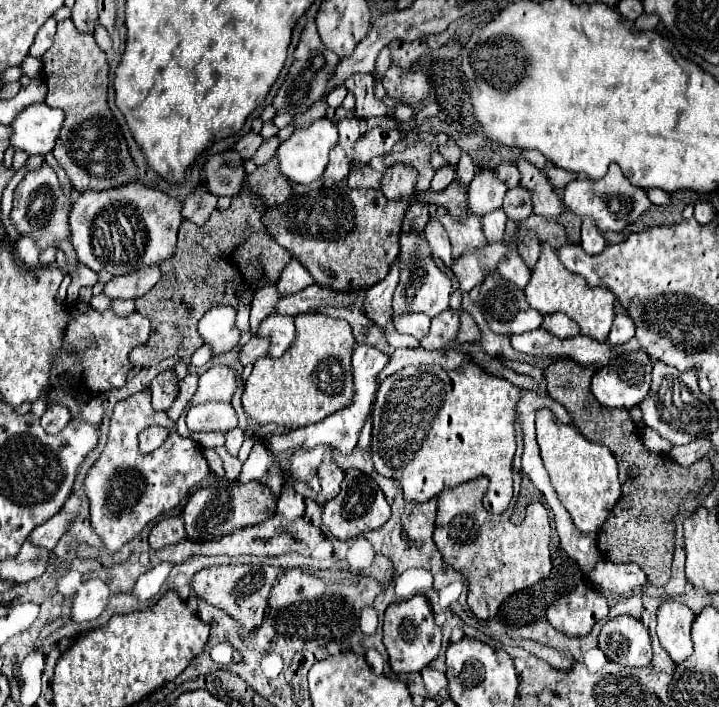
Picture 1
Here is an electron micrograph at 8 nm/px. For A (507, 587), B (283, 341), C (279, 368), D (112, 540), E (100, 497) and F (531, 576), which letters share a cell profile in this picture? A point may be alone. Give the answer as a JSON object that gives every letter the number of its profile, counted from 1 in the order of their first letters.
{"A":1,"B":2,"C":3,"D":4,"E":4,"F":1}

